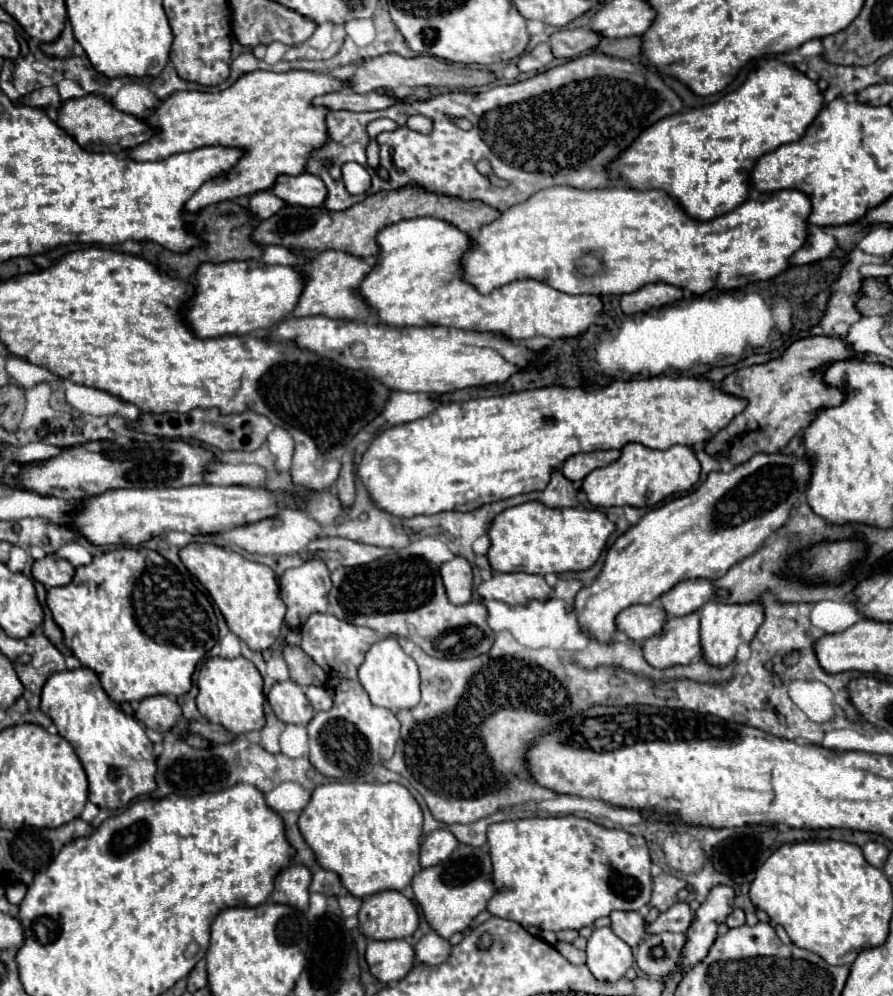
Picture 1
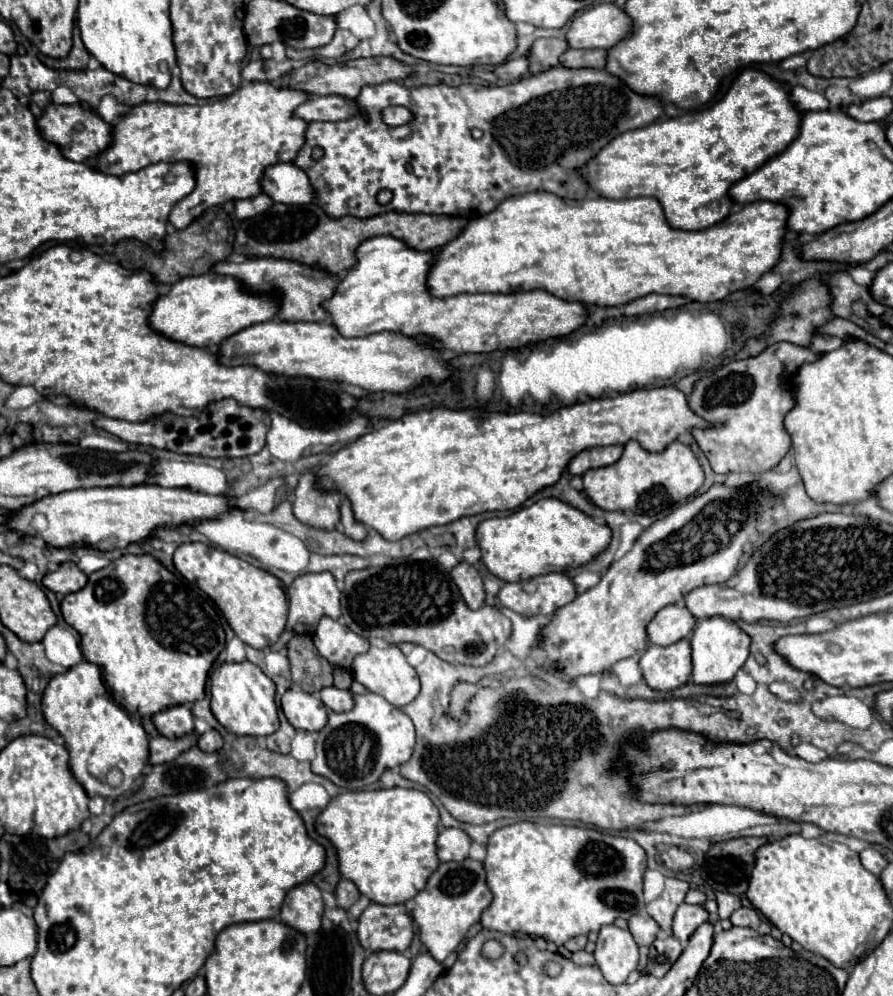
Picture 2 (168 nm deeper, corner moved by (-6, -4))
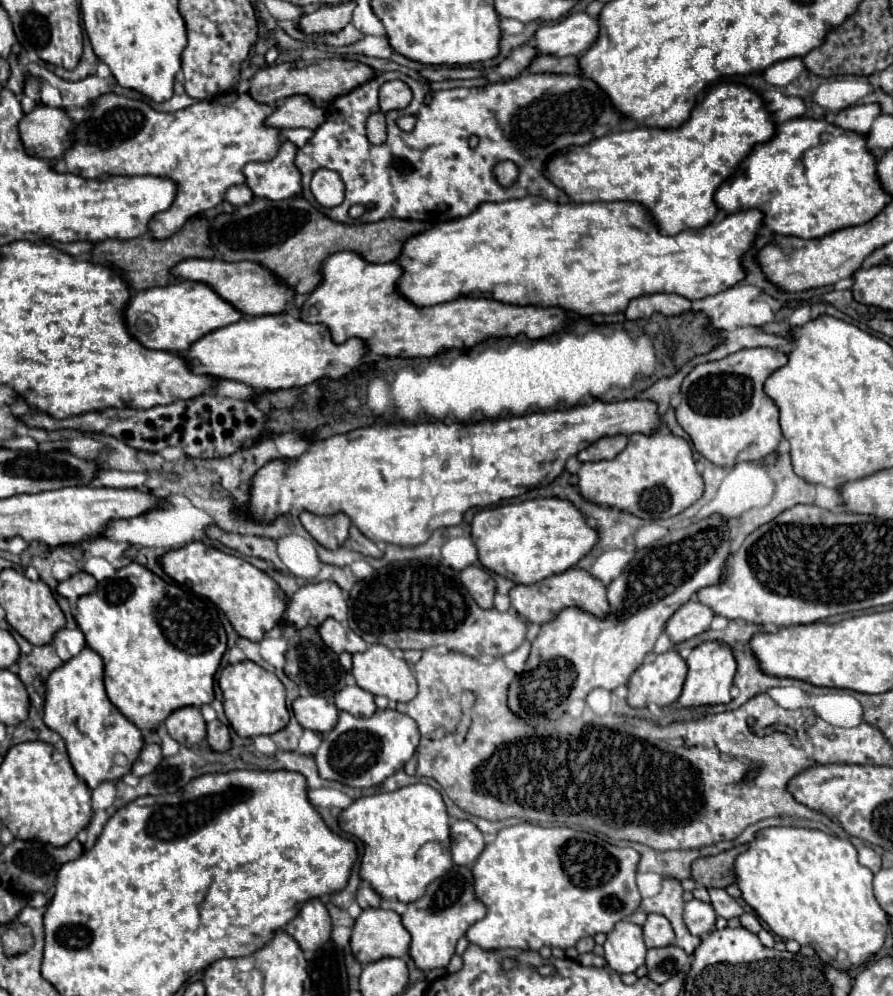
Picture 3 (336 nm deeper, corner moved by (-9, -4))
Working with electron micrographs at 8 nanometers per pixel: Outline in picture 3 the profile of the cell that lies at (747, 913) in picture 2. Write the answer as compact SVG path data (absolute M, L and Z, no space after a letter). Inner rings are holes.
M744 912L744 914L740 916L740 922L742 922L742 926L744 926L746 930L750 930L750 932L754 932L754 934L758 934L758 932L762 930L760 920L758 920L758 916L756 916L754 912Z

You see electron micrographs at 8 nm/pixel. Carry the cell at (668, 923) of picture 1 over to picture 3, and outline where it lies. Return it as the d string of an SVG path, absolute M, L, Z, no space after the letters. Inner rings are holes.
M690 900L684 906L684 924L694 936L702 936L704 932L710 932L716 922L716 912L712 904L700 902L700 900Z

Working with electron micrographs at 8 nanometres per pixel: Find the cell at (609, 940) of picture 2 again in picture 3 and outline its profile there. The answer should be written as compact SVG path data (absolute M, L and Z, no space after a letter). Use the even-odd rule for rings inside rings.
M620 920L604 942L606 964L618 974L628 974L642 966L644 958L646 946L642 940L642 928L632 922Z

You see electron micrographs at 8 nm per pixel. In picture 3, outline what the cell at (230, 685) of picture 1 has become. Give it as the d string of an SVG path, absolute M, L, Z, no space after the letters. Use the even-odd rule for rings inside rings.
M244 660L232 666L226 666L218 678L222 690L224 714L240 738L252 738L260 734L274 734L288 724L288 708L286 708L286 690L284 684L276 678L274 672L260 668L258 664Z

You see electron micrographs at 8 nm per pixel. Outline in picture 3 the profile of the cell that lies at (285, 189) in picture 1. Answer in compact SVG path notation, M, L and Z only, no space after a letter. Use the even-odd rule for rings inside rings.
M288 140L280 146L280 152L270 162L250 162L244 166L246 184L250 190L268 200L286 200L288 196L300 196L300 172L294 164L296 146Z

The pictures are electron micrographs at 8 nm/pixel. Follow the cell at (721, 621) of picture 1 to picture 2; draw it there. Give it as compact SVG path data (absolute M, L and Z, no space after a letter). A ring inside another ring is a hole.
M721 616L703 620L697 624L691 636L691 656L693 656L693 684L727 684L733 680L737 670L745 664L749 656L749 636L741 628Z

